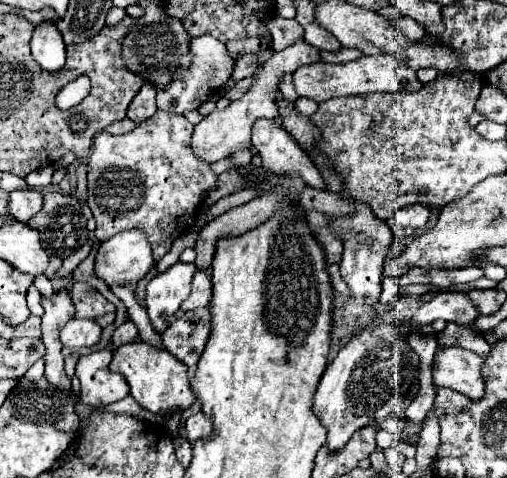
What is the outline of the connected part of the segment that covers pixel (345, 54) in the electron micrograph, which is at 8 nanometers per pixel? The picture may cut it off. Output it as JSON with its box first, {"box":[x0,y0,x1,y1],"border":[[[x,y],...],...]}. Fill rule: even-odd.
{"box":[320,49,362,63],"border":[[[340,49],[338,53],[320,51],[320,59],[328,61],[328,63],[346,63],[346,61],[356,61],[358,57],[362,57],[362,53],[356,49]]]}

